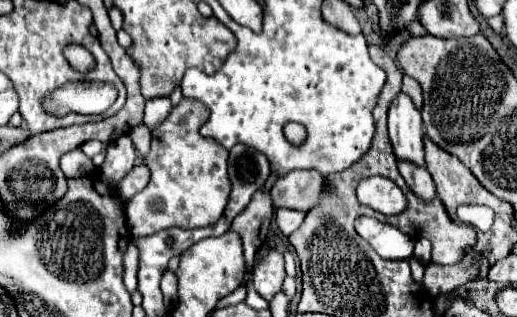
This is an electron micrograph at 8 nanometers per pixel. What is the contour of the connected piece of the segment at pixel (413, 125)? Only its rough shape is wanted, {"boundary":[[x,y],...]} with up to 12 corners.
{"boundary":[[398,93],[388,131],[398,161],[424,167],[424,129],[412,99]]}

